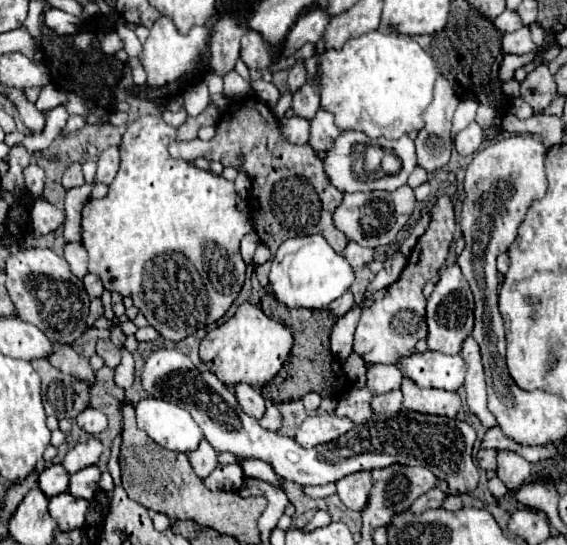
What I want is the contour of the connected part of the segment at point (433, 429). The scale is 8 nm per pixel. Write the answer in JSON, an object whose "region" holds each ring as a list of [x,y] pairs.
{"region":[[[158,349],[154,351],[144,369],[142,369],[142,387],[158,399],[166,399],[174,405],[184,407],[192,419],[200,425],[206,441],[216,449],[216,451],[228,451],[232,455],[244,455],[244,457],[256,457],[262,459],[266,463],[272,465],[272,469],[288,479],[294,481],[298,485],[326,485],[326,483],[336,483],[338,479],[350,475],[350,473],[358,473],[358,471],[374,471],[374,469],[382,469],[382,467],[390,467],[394,463],[400,465],[422,465],[426,469],[430,469],[440,481],[446,481],[448,487],[452,491],[458,493],[472,493],[474,487],[478,485],[478,467],[474,465],[474,457],[472,457],[472,449],[476,443],[476,431],[474,427],[470,427],[466,421],[460,419],[450,419],[450,417],[438,417],[438,415],[424,415],[424,413],[416,413],[416,411],[400,411],[396,415],[374,415],[370,421],[356,425],[354,429],[350,429],[346,435],[338,437],[336,441],[330,443],[322,443],[318,447],[312,449],[304,449],[300,447],[294,439],[276,435],[272,431],[264,431],[256,419],[248,417],[242,407],[238,405],[232,389],[222,383],[214,373],[210,371],[200,371],[192,365],[192,361],[188,359],[188,355],[180,353],[178,349]]]}

